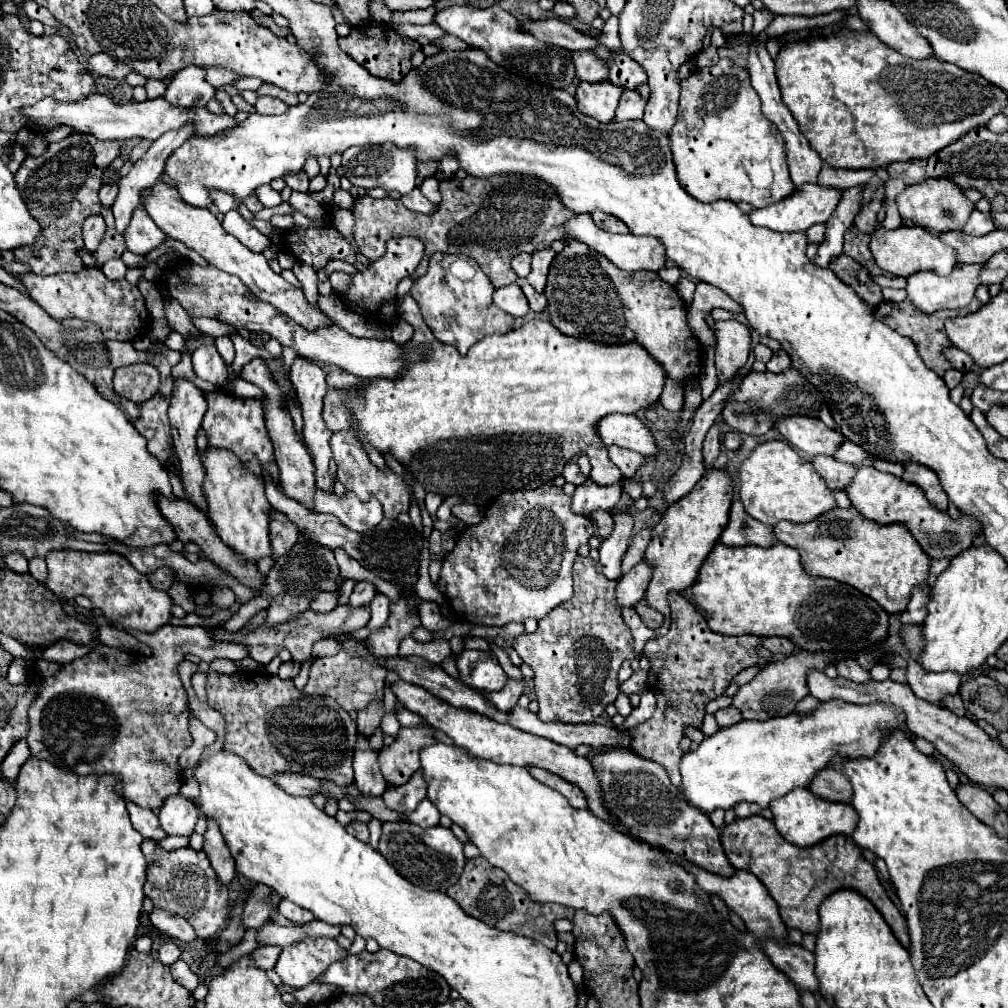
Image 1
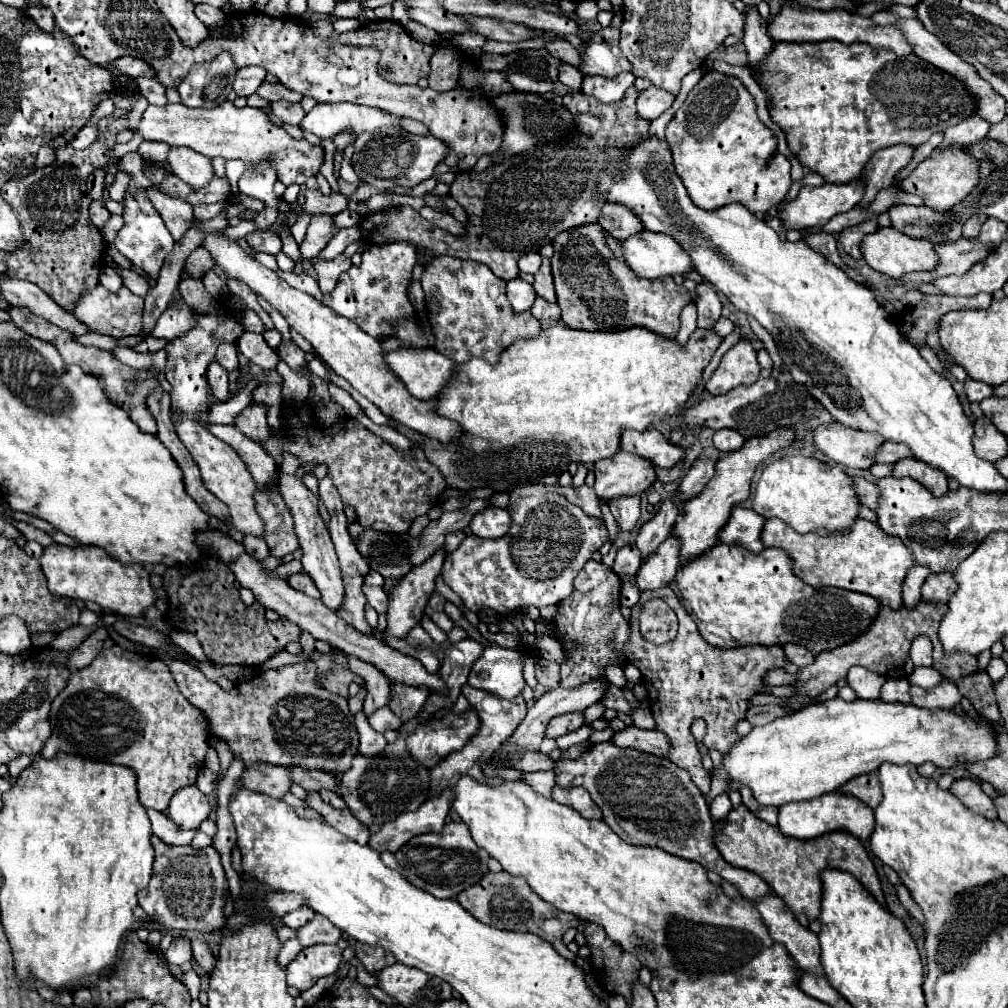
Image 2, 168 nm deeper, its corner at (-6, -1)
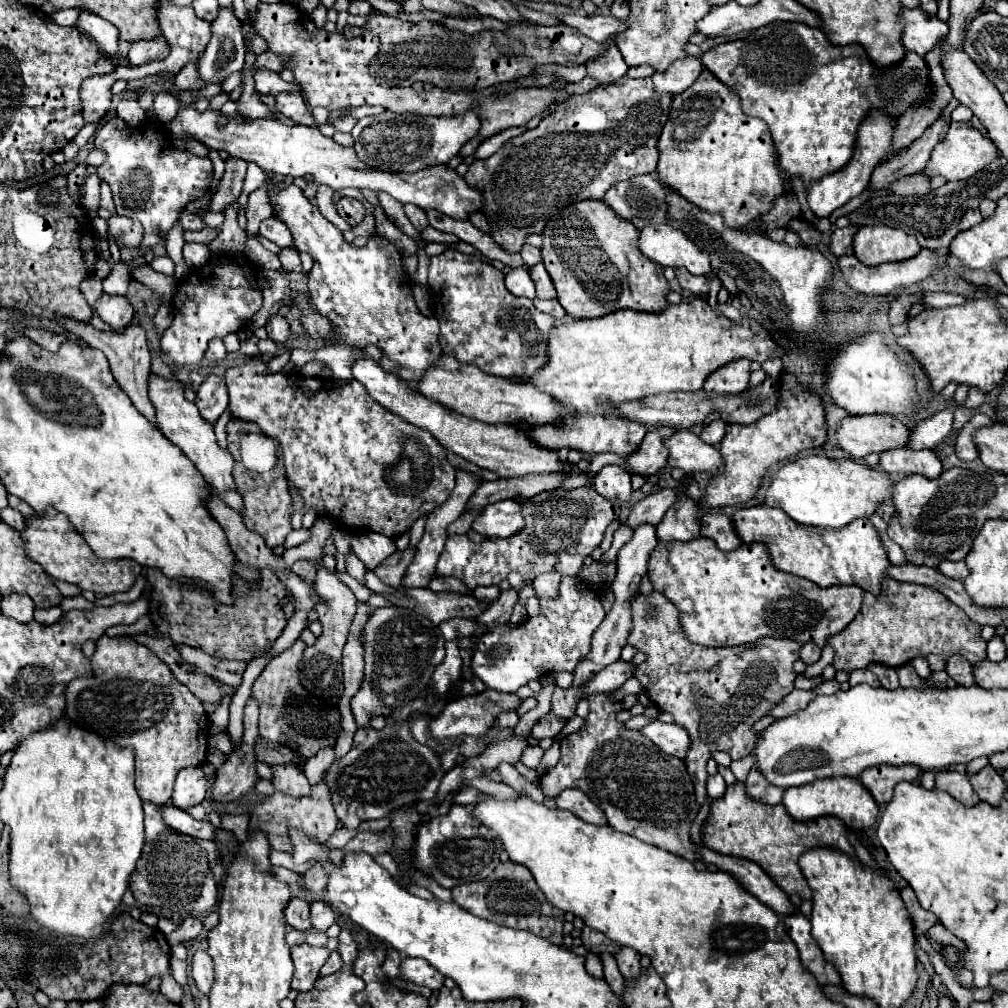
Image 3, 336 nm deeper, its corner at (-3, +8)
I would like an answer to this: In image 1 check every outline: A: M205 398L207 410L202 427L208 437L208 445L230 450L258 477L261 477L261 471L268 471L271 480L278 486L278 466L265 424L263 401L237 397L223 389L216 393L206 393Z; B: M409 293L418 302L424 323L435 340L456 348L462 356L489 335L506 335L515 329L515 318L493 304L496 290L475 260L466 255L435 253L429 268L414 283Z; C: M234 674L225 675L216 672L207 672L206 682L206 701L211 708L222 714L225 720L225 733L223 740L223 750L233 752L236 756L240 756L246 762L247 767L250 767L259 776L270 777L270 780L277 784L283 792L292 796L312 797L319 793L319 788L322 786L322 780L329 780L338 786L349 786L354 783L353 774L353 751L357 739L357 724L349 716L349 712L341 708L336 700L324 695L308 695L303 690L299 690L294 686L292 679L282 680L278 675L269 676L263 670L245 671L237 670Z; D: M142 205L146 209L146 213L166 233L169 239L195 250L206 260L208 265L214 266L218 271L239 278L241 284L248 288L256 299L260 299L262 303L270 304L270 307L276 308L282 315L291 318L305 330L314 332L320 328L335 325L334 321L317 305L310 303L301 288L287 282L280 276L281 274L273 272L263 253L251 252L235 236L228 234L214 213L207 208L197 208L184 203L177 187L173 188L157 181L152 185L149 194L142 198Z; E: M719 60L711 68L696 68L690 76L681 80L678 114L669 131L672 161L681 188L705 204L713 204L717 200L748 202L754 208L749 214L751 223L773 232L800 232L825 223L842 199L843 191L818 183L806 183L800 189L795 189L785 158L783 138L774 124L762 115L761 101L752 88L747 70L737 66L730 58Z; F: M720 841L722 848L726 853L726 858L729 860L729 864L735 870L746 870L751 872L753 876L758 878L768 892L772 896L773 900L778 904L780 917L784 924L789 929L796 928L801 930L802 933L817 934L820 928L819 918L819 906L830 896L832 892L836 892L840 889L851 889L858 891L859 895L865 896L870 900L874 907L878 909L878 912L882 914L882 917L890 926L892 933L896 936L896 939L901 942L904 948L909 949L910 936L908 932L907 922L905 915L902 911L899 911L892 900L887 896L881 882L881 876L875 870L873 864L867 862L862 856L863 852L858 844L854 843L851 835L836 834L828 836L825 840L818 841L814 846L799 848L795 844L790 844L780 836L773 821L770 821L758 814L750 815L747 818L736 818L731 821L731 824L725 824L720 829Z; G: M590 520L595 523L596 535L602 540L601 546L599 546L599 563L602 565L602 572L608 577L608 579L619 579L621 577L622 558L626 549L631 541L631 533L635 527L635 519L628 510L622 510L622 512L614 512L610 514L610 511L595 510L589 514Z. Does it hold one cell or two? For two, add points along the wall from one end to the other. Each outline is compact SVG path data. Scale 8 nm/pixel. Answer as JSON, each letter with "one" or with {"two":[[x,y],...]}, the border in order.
{"A":"one","B":"one","C":{"two":[[268,776],[280,771],[292,771],[312,775],[320,781]]},"D":"one","E":{"two":[[795,189],[777,201],[754,209]]},"F":"one","G":{"two":[[612,515],[613,527],[601,539]]}}

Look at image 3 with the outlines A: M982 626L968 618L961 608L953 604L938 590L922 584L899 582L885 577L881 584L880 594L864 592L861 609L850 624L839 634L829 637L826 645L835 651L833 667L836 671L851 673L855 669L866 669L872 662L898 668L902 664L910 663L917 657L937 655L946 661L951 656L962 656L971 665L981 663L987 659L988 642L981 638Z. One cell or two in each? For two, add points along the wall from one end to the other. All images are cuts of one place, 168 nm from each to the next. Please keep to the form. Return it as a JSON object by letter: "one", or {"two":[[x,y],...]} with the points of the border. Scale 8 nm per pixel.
{"A":"one"}

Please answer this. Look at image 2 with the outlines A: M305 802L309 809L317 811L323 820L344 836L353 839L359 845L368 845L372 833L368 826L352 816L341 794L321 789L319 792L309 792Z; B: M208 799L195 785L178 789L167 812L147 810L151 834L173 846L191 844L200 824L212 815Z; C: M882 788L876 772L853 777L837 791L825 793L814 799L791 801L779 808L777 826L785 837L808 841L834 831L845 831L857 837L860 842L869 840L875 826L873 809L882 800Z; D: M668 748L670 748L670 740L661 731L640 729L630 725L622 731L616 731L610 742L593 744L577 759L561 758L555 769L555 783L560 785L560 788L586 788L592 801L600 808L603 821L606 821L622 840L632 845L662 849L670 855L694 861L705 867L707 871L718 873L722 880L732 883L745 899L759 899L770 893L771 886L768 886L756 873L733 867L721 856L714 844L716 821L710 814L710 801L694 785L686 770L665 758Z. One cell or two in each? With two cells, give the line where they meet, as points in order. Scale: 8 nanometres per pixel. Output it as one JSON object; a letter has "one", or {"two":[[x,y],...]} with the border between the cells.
{"A":{"two":[[319,792],[318,795],[324,803],[330,804],[334,808],[346,808]]},"B":{"two":[[167,812],[167,816],[176,825],[195,831]]},"C":{"two":[[837,791],[850,793],[872,809]]},"D":{"two":[[609,743],[622,748],[633,748],[664,757]]}}

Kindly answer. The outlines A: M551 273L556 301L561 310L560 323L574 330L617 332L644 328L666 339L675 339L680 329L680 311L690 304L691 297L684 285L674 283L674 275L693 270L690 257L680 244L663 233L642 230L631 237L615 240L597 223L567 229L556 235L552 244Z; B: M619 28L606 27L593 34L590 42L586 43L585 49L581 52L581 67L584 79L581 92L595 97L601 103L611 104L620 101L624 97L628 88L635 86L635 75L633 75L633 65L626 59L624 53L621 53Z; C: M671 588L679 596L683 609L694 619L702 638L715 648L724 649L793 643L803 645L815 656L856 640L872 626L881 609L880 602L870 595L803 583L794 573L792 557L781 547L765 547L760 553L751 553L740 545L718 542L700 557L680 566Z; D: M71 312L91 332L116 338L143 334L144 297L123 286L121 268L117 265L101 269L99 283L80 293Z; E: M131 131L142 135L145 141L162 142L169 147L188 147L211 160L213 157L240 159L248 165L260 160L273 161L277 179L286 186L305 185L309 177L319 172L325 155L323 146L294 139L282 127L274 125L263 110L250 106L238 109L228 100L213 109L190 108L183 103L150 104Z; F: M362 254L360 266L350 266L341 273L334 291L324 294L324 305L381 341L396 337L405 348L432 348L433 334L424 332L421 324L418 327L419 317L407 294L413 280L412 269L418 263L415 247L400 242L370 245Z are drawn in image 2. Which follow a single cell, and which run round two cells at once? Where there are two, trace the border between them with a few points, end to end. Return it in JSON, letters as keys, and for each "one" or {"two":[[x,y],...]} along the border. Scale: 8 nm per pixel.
{"A":{"two":[[617,240],[616,243],[625,264],[637,275],[652,279],[664,275],[671,277]]},"B":{"two":[[630,72],[623,71],[610,77],[599,74],[585,75]]},"C":"one","D":{"two":[[99,283],[112,291],[123,286]]},"E":"one","F":"one"}

